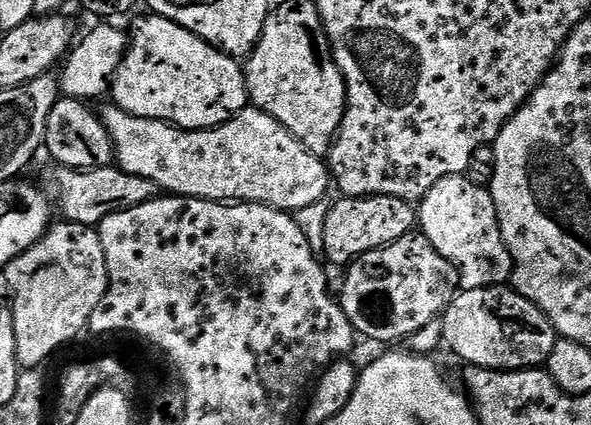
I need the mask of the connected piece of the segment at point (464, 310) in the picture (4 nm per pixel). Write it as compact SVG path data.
M510 285L471 291L459 290L442 312L441 323L442 339L456 358L463 359L463 364L471 367L483 367L493 371L524 371L541 368L546 362L548 353L552 353L552 345L556 338L554 326L548 321L545 313Z

